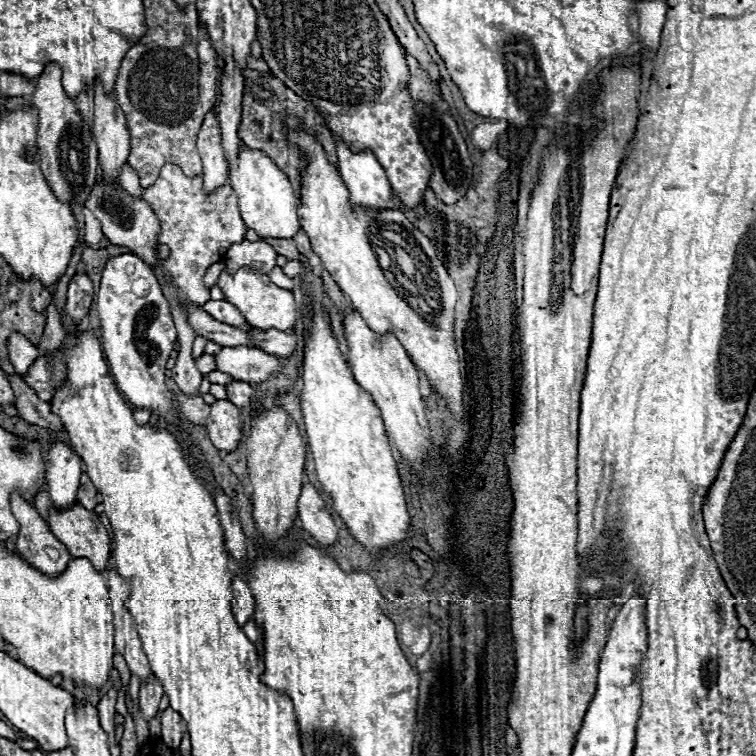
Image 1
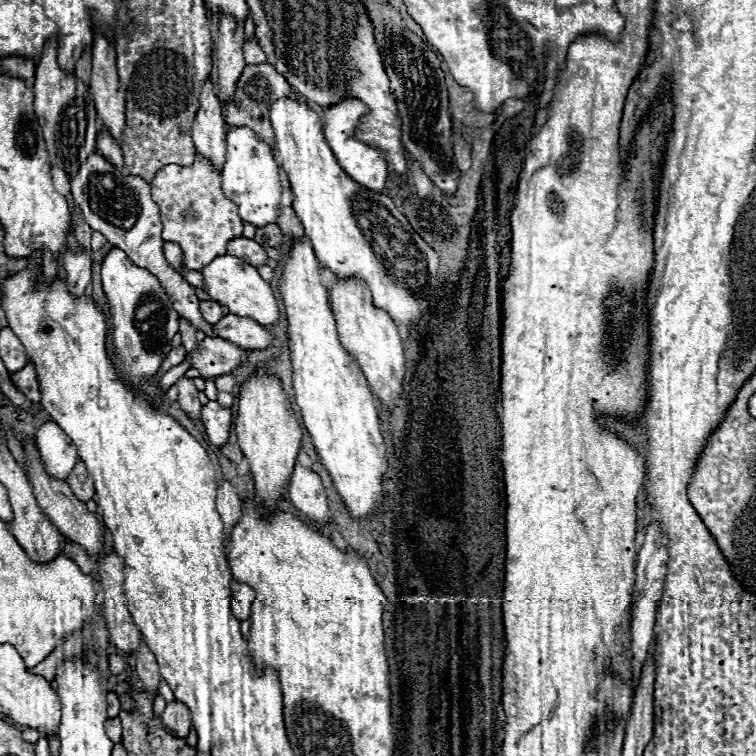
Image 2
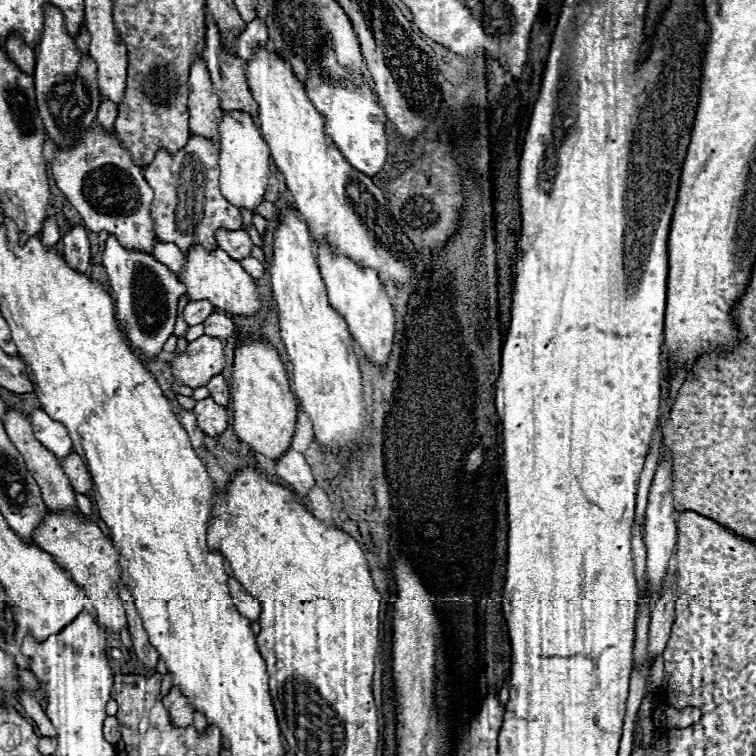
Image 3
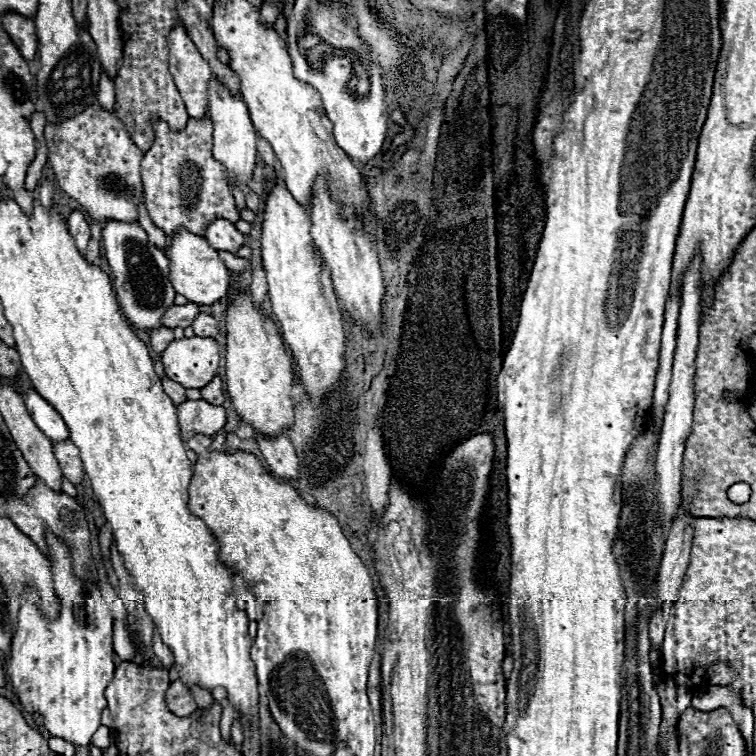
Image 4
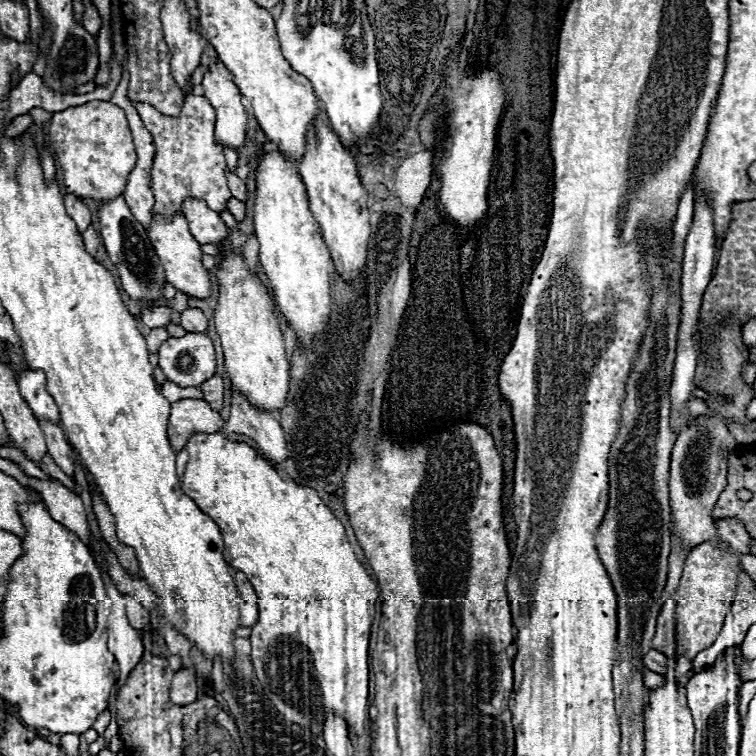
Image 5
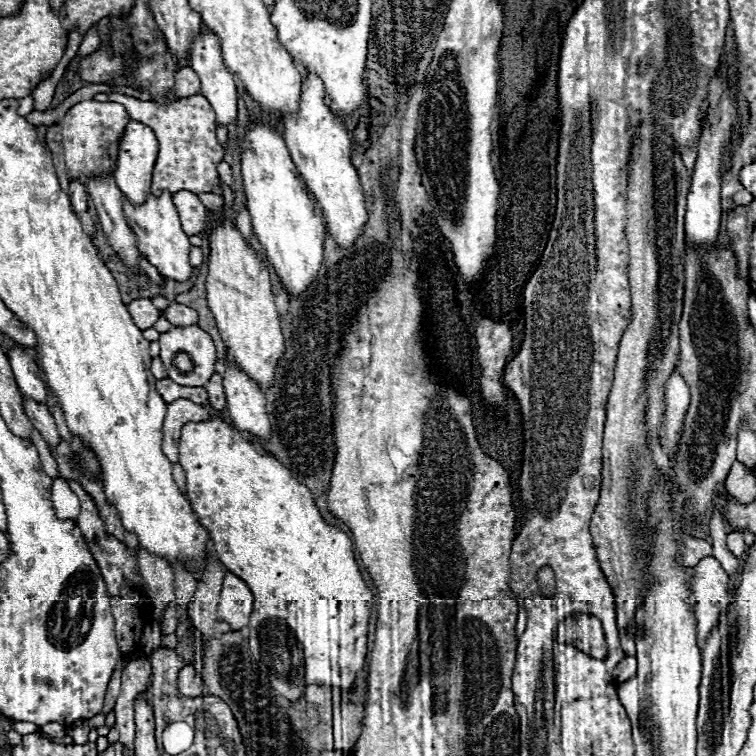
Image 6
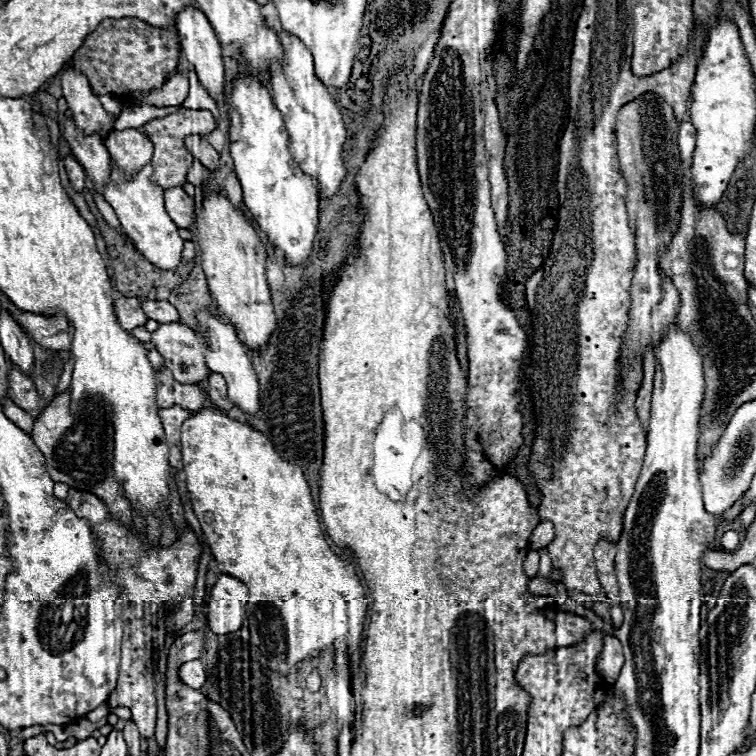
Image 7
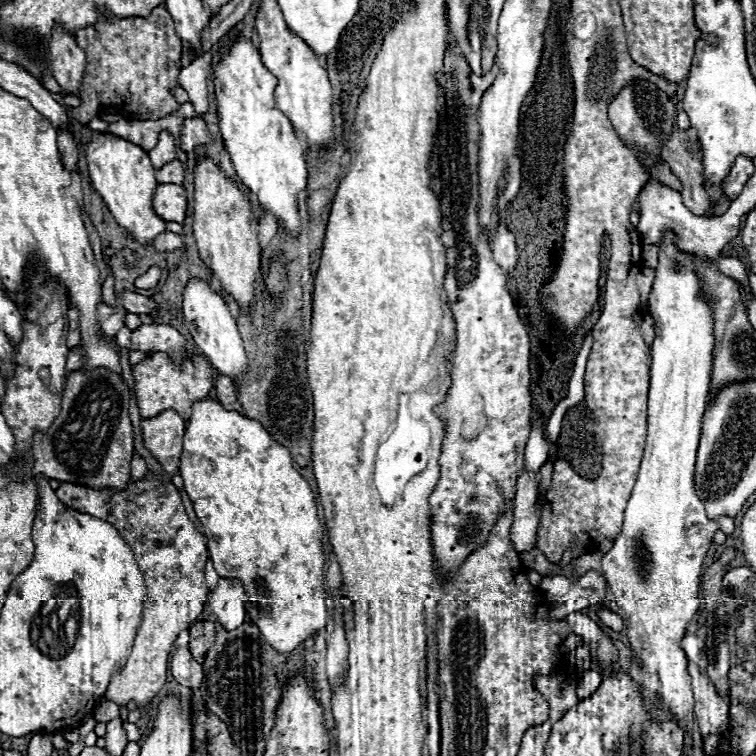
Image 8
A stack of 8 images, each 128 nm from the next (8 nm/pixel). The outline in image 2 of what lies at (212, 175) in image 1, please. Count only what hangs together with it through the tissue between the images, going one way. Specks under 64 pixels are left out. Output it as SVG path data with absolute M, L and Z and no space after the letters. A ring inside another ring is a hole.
M208 80L202 86L200 108L192 124L192 140L198 154L212 162L214 168L224 168L226 154L226 122L222 118L222 108L214 92L214 84Z

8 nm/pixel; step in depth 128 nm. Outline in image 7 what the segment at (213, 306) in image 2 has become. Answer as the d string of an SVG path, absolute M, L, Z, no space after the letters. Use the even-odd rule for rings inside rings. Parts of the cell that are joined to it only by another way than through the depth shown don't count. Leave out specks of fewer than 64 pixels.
M118 298L114 300L116 306L116 316L120 324L130 332L138 326L144 326L148 322L148 316L142 310L142 300L140 298Z

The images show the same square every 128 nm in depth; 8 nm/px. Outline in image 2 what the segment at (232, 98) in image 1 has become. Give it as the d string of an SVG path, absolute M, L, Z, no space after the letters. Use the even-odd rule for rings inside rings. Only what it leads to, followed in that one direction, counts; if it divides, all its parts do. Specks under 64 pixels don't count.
M216 16L216 48L218 48L218 98L226 104L236 94L236 82L244 70L242 44L244 28L230 16Z

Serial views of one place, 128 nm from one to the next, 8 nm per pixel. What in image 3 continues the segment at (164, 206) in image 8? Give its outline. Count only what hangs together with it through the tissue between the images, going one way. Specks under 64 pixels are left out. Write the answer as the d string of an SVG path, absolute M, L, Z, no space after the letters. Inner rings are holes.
M218 230L218 248L236 260L244 260L250 258L252 240L246 230Z

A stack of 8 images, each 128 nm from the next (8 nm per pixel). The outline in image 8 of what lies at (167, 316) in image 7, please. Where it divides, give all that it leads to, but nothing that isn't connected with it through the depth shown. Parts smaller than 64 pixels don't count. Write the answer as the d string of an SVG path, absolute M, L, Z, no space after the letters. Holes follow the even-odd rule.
M122 292L120 304L132 314L152 314L152 312L156 312L156 302L152 298L140 296L140 294L134 294L134 292Z

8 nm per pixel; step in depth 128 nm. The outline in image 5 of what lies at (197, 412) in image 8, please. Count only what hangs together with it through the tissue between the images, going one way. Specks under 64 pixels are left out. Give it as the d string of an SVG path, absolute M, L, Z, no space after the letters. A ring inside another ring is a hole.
M220 432L192 434L186 450L190 452L190 462L182 476L182 490L220 526L224 536L224 558L232 568L248 576L258 594L260 616L250 634L250 658L264 692L288 722L300 724L314 736L324 728L326 716L312 714L328 712L342 714L352 734L366 736L368 642L378 594L376 584L356 560L342 522L318 498L316 490L284 480L268 460L258 456L244 442L230 442Z

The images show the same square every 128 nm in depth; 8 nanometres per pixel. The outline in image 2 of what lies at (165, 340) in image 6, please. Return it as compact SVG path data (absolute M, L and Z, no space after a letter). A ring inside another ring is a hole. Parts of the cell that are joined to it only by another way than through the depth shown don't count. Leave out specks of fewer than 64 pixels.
M206 338L198 342L198 348L190 352L188 358L192 360L192 368L202 376L222 376L238 370L246 362L246 352L228 340Z

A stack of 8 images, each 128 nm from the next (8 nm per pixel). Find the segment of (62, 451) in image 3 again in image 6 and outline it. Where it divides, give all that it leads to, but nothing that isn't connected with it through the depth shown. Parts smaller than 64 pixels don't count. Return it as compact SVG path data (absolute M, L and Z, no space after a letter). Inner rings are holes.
M14 346L10 350L10 364L12 364L12 370L14 370L22 396L28 400L46 404L46 398L48 398L46 386L40 378L40 370L38 370L36 362L32 360L32 356L28 352L24 352L20 346Z

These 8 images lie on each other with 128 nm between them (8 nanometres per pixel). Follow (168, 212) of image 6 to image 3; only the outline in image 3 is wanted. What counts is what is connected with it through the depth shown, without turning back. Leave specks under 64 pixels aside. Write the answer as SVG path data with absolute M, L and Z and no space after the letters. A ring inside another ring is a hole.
M192 246L186 254L186 264L180 276L180 282L188 288L190 300L210 300L216 308L222 308L230 314L242 314L242 316L256 316L262 310L262 296L256 288L256 280L242 268L242 264L234 258L230 258L224 250L216 248L212 254L208 254L202 246Z

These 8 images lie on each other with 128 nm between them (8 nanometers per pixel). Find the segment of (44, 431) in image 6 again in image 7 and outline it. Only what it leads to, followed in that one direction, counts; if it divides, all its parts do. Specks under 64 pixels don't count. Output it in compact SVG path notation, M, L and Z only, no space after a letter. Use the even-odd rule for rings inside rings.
M8 362L10 366L10 398L12 402L26 410L30 416L38 418L42 414L42 410L38 408L38 392L36 386L30 378L26 378L24 374L20 374L20 370L16 370L16 366L12 362Z

